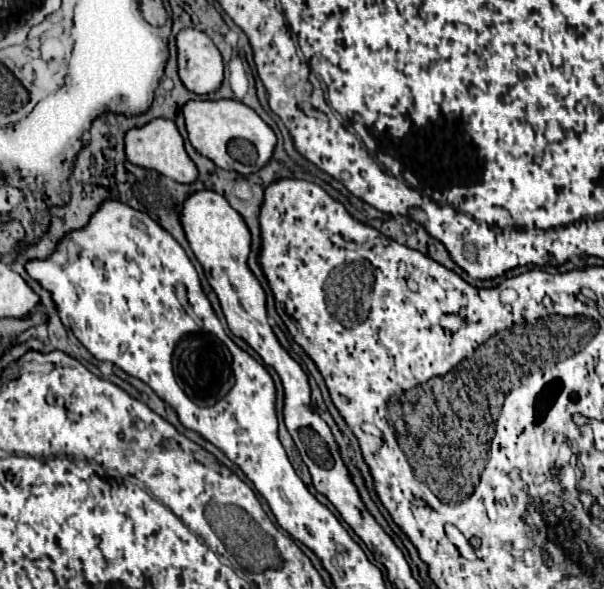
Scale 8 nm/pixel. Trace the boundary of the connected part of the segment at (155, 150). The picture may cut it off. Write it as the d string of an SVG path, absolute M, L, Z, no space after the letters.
M152 119L142 127L132 127L124 135L124 151L126 159L132 165L158 171L178 183L192 183L196 181L196 165L184 151L184 141L170 119Z

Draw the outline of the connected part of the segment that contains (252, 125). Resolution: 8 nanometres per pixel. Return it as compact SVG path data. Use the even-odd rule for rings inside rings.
M238 99L188 101L182 105L182 115L192 147L220 169L248 175L260 171L272 157L276 145L274 131L248 105Z

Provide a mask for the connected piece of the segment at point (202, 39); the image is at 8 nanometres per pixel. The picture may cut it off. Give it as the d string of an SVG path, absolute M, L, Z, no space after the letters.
M194 27L182 29L176 35L178 75L186 89L206 95L220 87L224 77L222 55L204 31Z

